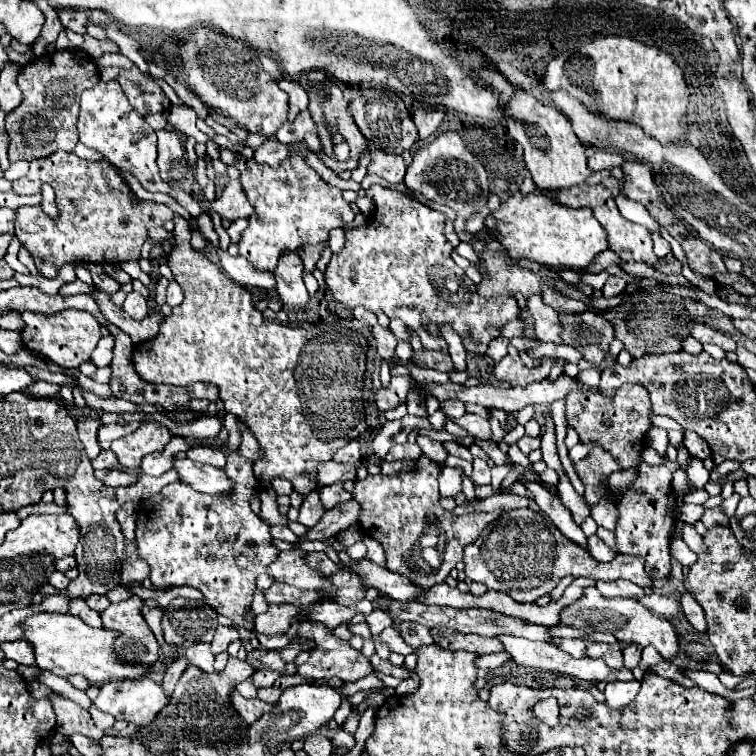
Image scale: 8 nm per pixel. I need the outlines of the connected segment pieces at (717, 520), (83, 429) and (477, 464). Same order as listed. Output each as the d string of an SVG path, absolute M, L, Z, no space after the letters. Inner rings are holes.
M719 507L707 509L707 511L703 513L703 517L701 517L701 523L703 523L707 529L711 529L711 527L725 527L727 521L729 521L729 519L721 513Z
M95 417L95 419L81 419L81 421L77 421L77 431L79 431L79 439L81 439L81 443L85 445L85 451L87 451L87 455L89 455L89 459L93 459L93 457L97 457L99 455L99 451L101 451L101 447L99 447L99 441L97 441L97 429L101 427L101 421L99 421L99 417Z
M483 459L473 461L473 481L479 483L479 485L491 483L491 469L489 469L487 461L483 461Z

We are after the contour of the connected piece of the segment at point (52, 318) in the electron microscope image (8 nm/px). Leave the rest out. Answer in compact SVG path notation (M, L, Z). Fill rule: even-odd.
M67 309L67 311L55 313L55 315L25 311L25 313L21 313L21 317L25 321L25 329L21 331L21 339L23 339L25 347L33 353L45 355L47 359L51 359L53 363L63 365L63 367L79 367L81 363L89 361L97 341L101 339L101 333L99 333L101 325L87 311Z

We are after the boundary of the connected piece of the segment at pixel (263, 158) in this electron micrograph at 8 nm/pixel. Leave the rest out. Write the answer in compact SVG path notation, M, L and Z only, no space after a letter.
M267 139L267 141L263 141L261 147L255 149L253 159L255 159L257 163L265 163L265 165L277 167L287 155L289 155L289 147L287 147L287 145L279 143L277 139Z

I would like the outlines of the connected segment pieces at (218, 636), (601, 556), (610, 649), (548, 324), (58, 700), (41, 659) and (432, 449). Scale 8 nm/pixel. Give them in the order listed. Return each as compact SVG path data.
M219 627L217 633L215 633L215 637L213 637L213 643L211 643L211 651L213 651L213 655L223 653L223 651L229 647L229 643L231 643L233 639L237 639L237 637L239 637L239 635L237 635L235 629Z
M589 537L589 553L597 559L597 561L611 561L615 557L615 553L597 537Z
M591 643L587 647L587 657L601 657L611 669L621 669L623 667L623 653L619 643Z
M533 295L529 301L527 301L527 309L531 311L533 319L535 319L535 331L537 331L537 337L541 341L549 341L549 343L557 343L561 345L561 321L559 321L559 315L543 303L543 299L539 295Z
M51 695L49 699L51 699L55 715L57 715L57 727L55 729L59 733L63 733L67 737L81 733L81 735L101 743L101 739L105 737L105 731L101 731L93 725L93 719L85 709L81 709L79 705L75 705L71 699L67 699L63 695Z
M39 613L25 621L25 639L35 647L37 665L59 677L83 675L89 683L103 683L111 679L141 679L151 673L151 667L125 661L113 651L119 633L109 629L87 627L81 619L63 613Z
M419 435L417 437L417 443L419 443L419 447L423 449L423 455L427 455L429 459L433 459L435 463L439 463L439 465L443 465L445 463L445 459L447 459L447 449L439 443L439 441L433 441L431 437L427 437L427 435Z

